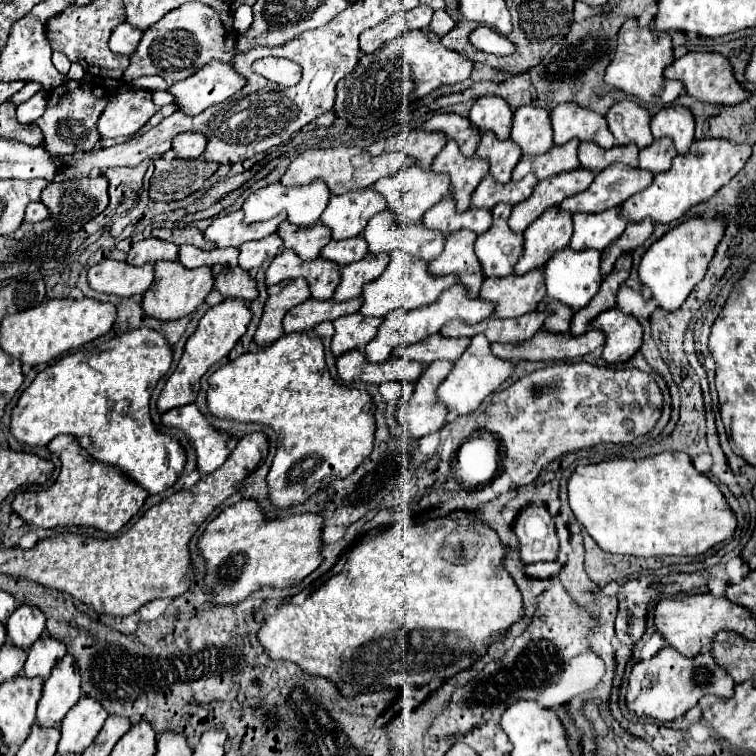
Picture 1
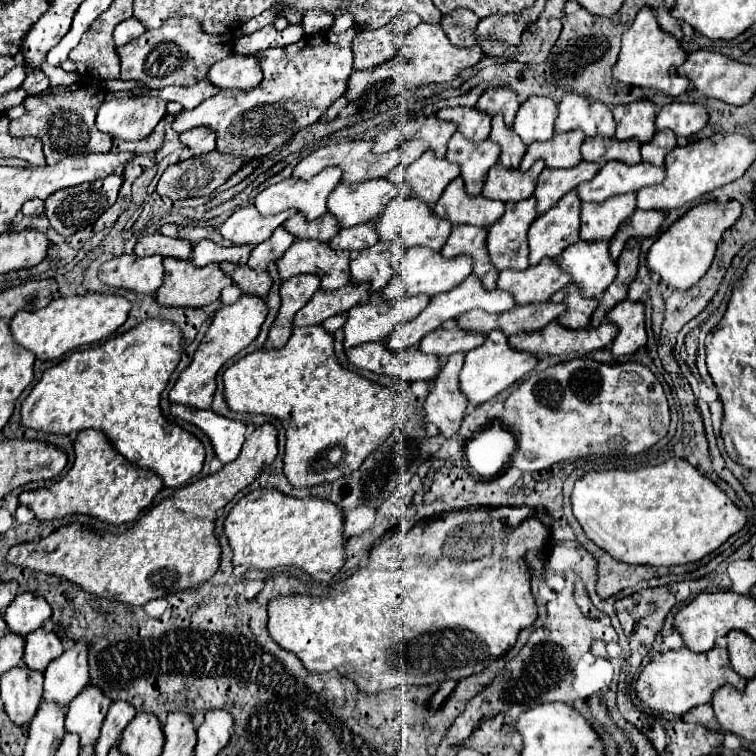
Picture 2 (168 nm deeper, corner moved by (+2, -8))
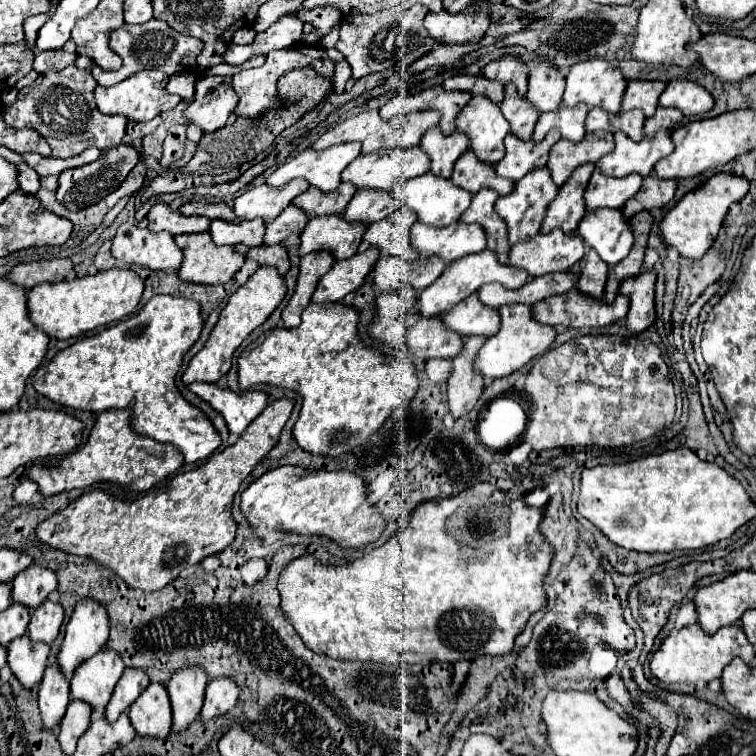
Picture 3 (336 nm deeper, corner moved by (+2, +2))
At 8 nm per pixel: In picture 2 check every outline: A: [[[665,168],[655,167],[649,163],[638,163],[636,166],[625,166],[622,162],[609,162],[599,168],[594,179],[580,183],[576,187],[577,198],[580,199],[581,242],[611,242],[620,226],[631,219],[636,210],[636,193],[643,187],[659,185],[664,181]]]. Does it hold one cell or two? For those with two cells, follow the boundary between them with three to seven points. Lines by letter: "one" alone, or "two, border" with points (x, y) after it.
A: two, border (634, 194), (618, 194), (599, 203), (581, 202)

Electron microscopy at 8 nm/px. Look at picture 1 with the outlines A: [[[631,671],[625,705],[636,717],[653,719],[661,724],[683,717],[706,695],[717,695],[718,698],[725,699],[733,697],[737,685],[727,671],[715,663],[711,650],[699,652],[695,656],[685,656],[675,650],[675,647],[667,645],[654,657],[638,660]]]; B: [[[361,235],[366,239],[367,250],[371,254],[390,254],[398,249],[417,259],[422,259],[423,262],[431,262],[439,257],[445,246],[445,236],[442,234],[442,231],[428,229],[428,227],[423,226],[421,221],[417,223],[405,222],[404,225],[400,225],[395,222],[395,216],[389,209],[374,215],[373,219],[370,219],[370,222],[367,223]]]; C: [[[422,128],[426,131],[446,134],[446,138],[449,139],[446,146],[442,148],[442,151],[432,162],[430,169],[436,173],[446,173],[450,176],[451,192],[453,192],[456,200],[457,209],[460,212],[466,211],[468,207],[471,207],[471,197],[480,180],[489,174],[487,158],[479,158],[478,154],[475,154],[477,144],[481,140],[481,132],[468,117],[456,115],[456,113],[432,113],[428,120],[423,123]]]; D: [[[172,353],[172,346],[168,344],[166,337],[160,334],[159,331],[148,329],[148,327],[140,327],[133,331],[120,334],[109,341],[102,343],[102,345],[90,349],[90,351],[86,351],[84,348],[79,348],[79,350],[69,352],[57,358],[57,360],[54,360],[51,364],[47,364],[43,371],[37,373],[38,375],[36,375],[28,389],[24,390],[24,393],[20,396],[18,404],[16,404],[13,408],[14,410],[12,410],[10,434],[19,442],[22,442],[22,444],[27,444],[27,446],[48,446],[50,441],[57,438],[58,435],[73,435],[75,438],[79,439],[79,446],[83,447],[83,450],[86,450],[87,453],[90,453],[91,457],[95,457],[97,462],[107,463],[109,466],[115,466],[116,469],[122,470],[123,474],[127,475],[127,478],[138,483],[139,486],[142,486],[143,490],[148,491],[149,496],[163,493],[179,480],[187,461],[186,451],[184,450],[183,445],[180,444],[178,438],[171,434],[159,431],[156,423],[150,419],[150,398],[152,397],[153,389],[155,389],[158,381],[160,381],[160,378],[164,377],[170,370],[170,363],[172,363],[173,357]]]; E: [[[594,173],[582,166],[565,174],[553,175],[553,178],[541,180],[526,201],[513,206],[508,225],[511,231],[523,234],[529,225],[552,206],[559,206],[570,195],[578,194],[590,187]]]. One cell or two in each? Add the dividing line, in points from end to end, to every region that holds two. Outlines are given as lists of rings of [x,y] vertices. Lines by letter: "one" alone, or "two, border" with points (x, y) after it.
A: one
B: one
C: two, border (449, 140), (453, 139), (463, 154), (475, 154)
D: one
E: one

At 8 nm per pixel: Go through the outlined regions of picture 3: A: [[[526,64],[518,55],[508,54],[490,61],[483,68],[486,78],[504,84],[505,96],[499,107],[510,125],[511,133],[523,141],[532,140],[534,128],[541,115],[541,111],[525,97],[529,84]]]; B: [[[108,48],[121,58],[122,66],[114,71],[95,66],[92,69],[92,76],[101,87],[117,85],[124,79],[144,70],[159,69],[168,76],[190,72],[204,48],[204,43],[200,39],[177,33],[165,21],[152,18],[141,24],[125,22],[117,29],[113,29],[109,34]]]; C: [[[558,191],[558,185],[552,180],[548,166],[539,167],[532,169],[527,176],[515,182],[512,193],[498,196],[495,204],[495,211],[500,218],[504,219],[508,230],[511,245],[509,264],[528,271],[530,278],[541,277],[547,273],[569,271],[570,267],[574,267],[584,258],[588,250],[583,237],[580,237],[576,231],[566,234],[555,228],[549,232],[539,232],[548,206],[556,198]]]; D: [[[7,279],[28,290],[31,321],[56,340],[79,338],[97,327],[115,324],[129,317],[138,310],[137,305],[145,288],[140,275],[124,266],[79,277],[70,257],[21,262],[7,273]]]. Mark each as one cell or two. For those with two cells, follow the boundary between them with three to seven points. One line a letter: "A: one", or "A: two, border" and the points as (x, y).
A: two, border (504, 85), (510, 81), (515, 86), (515, 89), (524, 96)
B: one
C: two, border (538, 232), (524, 240), (511, 246)
D: two, border (76, 276), (71, 279), (45, 280), (28, 290)

